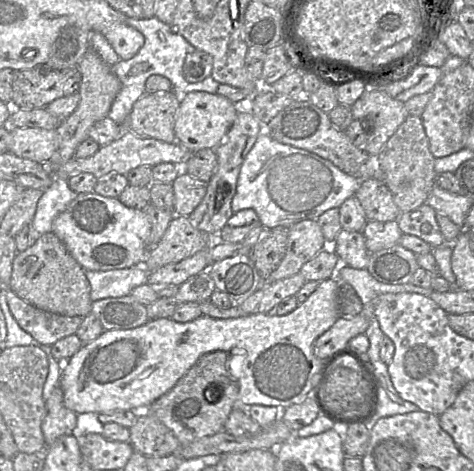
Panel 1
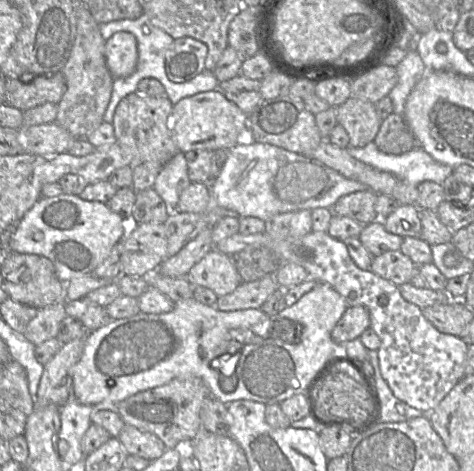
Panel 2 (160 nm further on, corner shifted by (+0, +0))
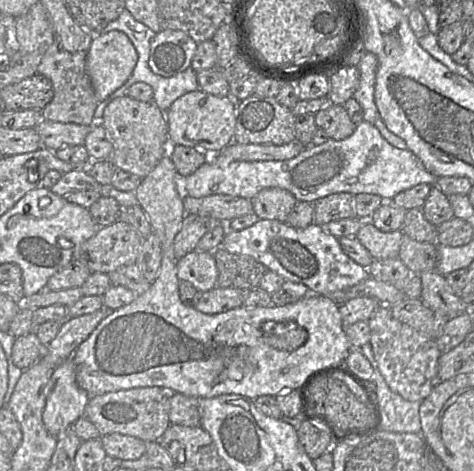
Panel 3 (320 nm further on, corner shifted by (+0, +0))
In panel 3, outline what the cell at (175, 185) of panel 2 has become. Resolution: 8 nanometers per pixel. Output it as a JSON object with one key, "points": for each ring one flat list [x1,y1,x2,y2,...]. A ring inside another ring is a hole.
{"points":[[168,141,166,155,162,158,160,163,146,177,141,180,141,183,134,191,139,205,148,216,149,222,152,227,152,232,159,237,161,242,162,261,157,278,154,280,148,290,139,294,131,303,119,309,109,311,107,316,98,324,98,326,93,330,89,337,78,346,74,355,72,356,73,362,76,366,76,380,78,385,90,396,105,394,109,392,116,392,120,390,127,390,131,388,156,386,167,390,169,393,182,393,184,395,193,396,198,399,212,398,226,394,242,395,248,397,249,399,255,399,262,395,276,396,282,391,296,390,296,388,303,382,306,376,313,370,325,366,334,366,344,363,351,348,353,347,351,346,350,341,344,331,342,316,339,311,339,304,329,296,309,293,300,300,283,306,241,306,218,314,202,313,198,311,194,306,186,305,181,301,179,296,180,280,177,276,176,257,174,254,174,239,181,228,187,211,184,201,185,196,183,195,180,185,180,178,184,177,180,176,176,171,175,165,170,157,170,141],[279,322,295,322,296,325,300,325,307,332,307,339,298,349,294,351,280,350,273,348,268,343,266,343,266,332,273,333,274,331,280,330,281,328,275,327,275,325]]}

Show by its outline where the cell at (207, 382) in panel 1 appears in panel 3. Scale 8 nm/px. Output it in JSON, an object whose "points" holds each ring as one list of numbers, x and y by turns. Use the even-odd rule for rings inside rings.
{"points":[[156,386,91,395,84,411,84,417,97,427,101,436,119,433,142,439,145,442,157,442,171,425,169,395,167,390]]}

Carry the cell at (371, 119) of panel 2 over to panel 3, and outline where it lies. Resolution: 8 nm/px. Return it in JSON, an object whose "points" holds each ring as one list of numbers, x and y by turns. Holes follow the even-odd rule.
{"points":[[327,104,314,114,318,129,322,129,334,140,344,140,355,131,355,124,343,105]]}

